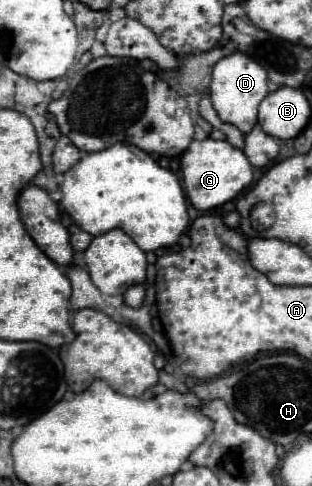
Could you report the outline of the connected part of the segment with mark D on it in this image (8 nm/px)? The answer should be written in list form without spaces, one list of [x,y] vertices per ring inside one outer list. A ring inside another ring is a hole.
[[[232,53],[222,57],[216,65],[214,65],[214,73],[212,73],[212,81],[210,81],[210,99],[212,105],[218,113],[218,117],[222,121],[228,121],[232,125],[236,125],[242,133],[250,131],[256,125],[256,113],[258,113],[258,105],[260,101],[268,95],[268,75],[266,69],[262,65],[258,65],[252,57],[248,57],[246,53]]]

